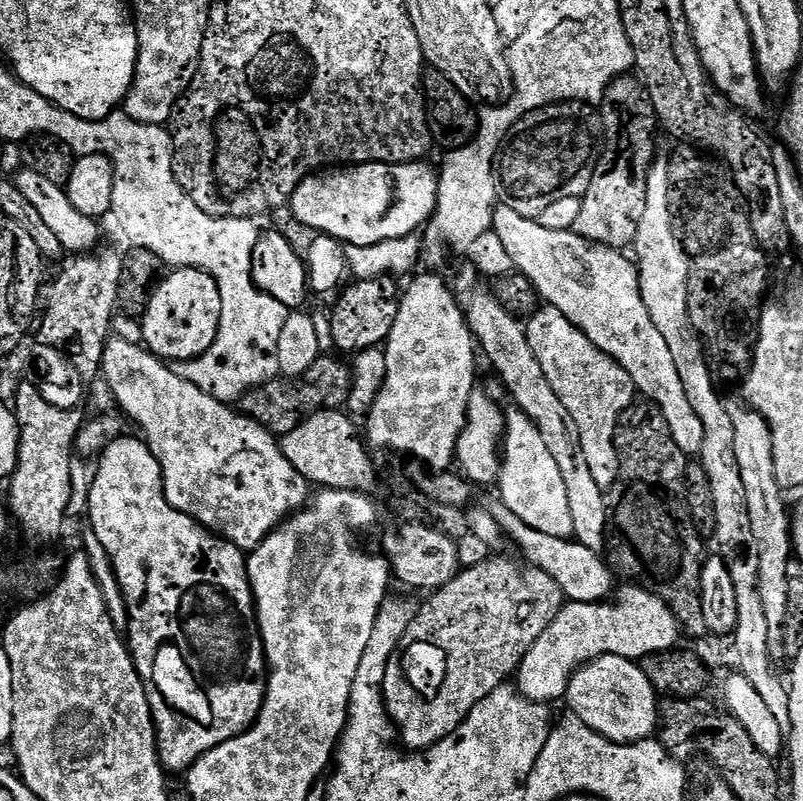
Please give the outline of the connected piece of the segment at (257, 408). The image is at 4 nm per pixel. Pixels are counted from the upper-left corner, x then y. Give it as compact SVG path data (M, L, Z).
M321 354L306 370L306 374L291 378L277 378L267 380L257 388L251 388L244 393L238 401L239 411L249 416L254 422L258 422L265 430L271 432L277 438L283 438L290 434L304 420L305 416L313 416L315 412L331 412L340 410L348 403L352 374L347 363L332 354Z

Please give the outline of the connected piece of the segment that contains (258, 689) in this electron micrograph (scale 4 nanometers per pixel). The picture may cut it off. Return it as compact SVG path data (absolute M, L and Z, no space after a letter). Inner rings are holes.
M128 434L121 435L119 440L115 440L110 447L104 449L98 463L100 465L96 468L92 489L88 492L88 516L92 519L93 526L96 527L93 528L94 534L102 542L102 546L108 551L108 556L112 560L116 581L124 595L124 604L128 608L126 643L132 654L132 660L136 664L136 672L144 683L146 698L150 702L152 721L156 727L156 751L160 753L161 765L169 773L184 774L210 750L214 750L248 731L252 723L260 716L264 705L266 657L264 643L260 637L260 628L256 625L256 600L252 597L252 587L248 581L248 562L241 548L234 546L223 536L209 532L198 521L192 520L174 506L170 506L170 502L164 497L164 479L160 473L158 458L154 458L154 454L148 449L148 445L144 443L143 439L136 437L135 440Z

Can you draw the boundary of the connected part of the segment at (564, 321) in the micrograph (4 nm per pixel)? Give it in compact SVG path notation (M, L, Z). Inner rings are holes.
M537 307L527 317L526 331L530 350L534 350L534 358L538 358L546 382L554 386L554 394L562 398L562 406L570 410L570 418L574 418L574 426L578 426L582 454L586 454L594 482L598 482L600 488L611 490L620 473L620 460L616 457L616 423L638 396L630 374L622 370L617 360L598 351L594 342L574 327L562 310Z

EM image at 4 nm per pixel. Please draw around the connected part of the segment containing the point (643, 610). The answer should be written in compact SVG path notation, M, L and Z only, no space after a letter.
M639 586L628 587L632 588L624 588L621 592L619 589L611 602L565 603L520 663L518 690L527 700L537 700L540 704L563 701L576 670L599 656L621 656L639 661L646 655L670 653L677 647L676 639L681 639L682 629L674 613L652 592Z

